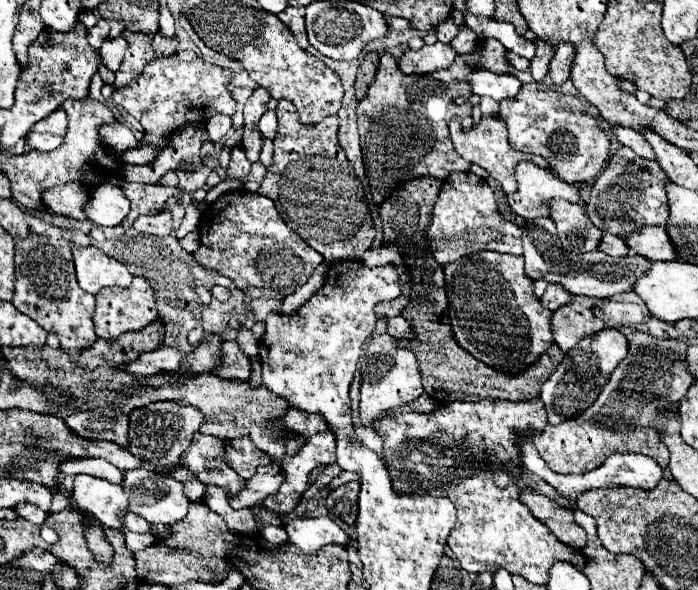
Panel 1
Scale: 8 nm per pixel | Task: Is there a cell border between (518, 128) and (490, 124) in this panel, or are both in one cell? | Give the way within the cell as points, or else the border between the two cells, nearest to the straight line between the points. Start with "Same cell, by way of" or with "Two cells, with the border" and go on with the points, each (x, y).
Two cells, with the border (499, 114), (505, 120), (505, 125), (508, 129), (509, 145), (523, 153), (543, 156), (544, 159), (547, 159), (552, 170)

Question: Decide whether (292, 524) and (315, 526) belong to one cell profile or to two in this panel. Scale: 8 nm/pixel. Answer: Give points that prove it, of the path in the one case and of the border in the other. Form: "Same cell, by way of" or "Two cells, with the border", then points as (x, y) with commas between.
Same cell, by way of (304, 526)

